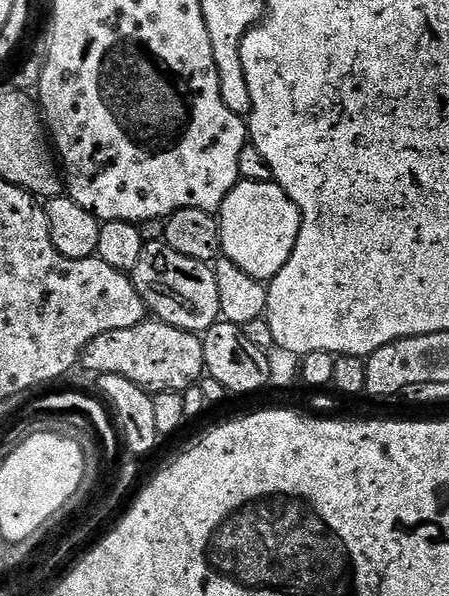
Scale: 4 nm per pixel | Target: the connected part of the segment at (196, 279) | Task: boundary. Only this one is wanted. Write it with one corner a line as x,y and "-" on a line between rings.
150,239
135,262
131,279
146,309
162,324
170,324
188,332
204,334
212,324
221,320
219,282
217,273
209,264
195,258
186,258
179,250
171,250
164,239

